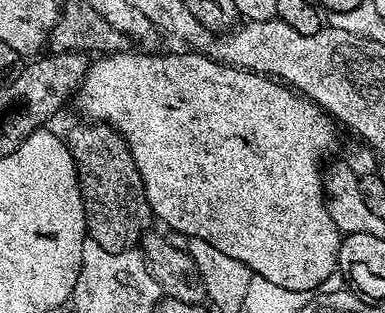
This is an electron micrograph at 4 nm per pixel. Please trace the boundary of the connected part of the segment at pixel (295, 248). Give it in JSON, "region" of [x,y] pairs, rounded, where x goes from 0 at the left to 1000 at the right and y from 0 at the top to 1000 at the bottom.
{"region":[[[317,163],[309,169],[286,169],[262,176],[234,204],[231,224],[221,230],[221,249],[213,252],[210,272],[203,278],[195,300],[195,335],[200,323],[200,348],[213,361],[213,377],[229,380],[242,393],[281,393],[314,428],[314,441],[335,460],[340,495],[351,508],[351,534],[361,534],[361,559],[371,572],[371,597],[377,620],[387,639],[387,655],[397,668],[397,690],[413,709],[421,706],[429,719],[442,719],[460,744],[473,744],[481,764],[514,757],[538,776],[548,776],[558,789],[558,802],[579,802],[579,815],[600,815],[600,827],[621,827],[621,840],[639,847],[657,875],[699,891],[706,904],[727,917],[745,917],[753,930],[808,930],[818,917],[829,917],[836,898],[849,895],[865,872],[878,869],[875,853],[875,805],[886,786],[888,748],[878,744],[870,712],[860,712],[860,687],[849,633],[844,626],[844,585],[839,575],[839,518],[847,511],[844,486],[865,463],[865,447],[873,444],[875,425],[870,390],[834,339],[821,335],[813,323],[795,316],[784,300],[764,291],[753,275],[732,265],[727,256],[712,252],[683,233],[655,233],[649,220],[616,220],[608,208],[579,208],[569,195],[551,195],[545,182],[535,182],[530,169],[509,163],[481,163],[491,169],[335,169],[338,163]]]}

